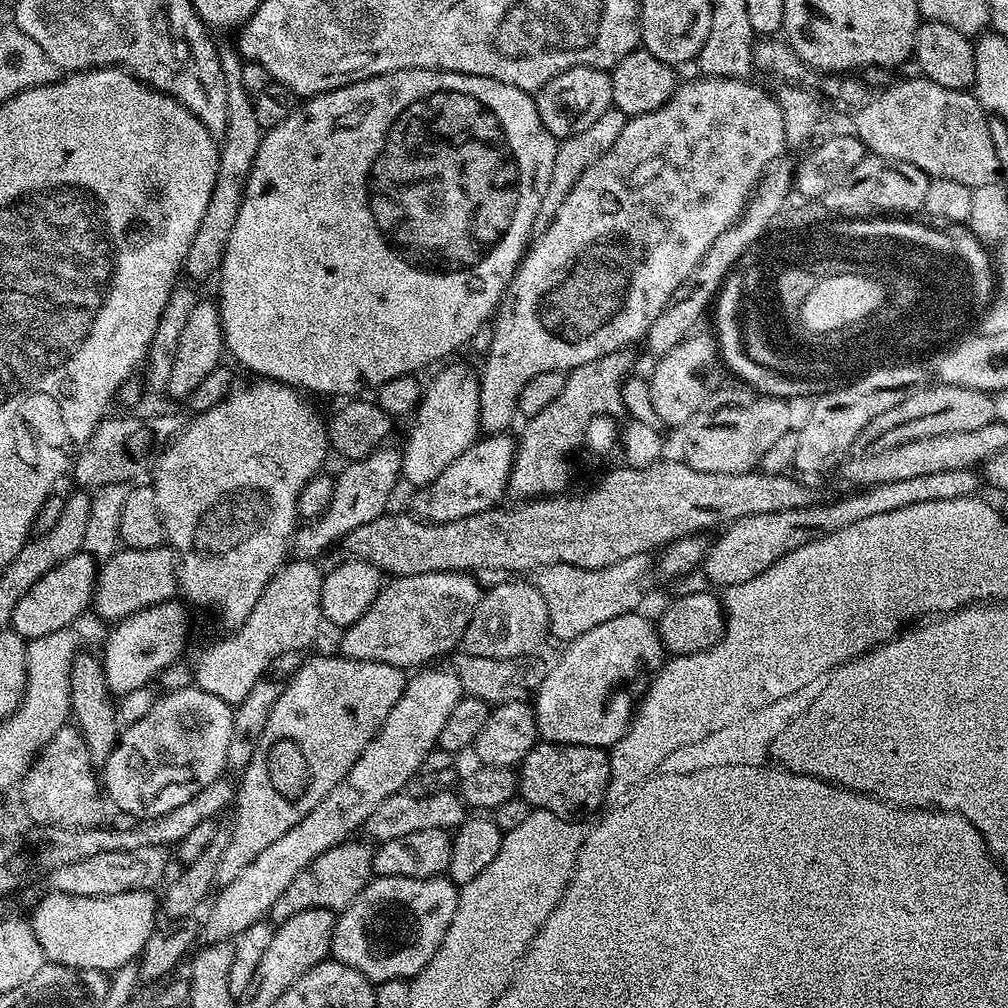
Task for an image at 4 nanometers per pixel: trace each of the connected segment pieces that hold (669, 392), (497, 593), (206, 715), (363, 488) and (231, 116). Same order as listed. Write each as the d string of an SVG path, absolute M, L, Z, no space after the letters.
M711 335L708 336L687 336L685 340L678 342L678 346L674 346L674 350L655 361L656 369L650 375L650 398L654 402L657 421L683 426L708 401L708 383L711 382L716 367L720 368L722 364L717 341Z
M509 578L504 584L494 585L480 597L480 605L474 610L470 622L464 631L463 651L478 658L518 658L530 656L537 651L536 647L549 635L548 612L542 594L532 582L523 584L523 579Z
M195 686L186 690L164 692L150 714L146 714L146 718L127 725L119 733L113 752L102 765L102 788L107 799L111 803L113 800L119 811L129 812L137 818L166 814L174 810L174 806L190 802L190 798L194 798L194 794L198 794L202 786L210 786L210 782L225 775L233 711L233 705L222 702L222 698L214 698L214 694L206 694Z
M381 446L371 452L364 460L345 463L340 476L335 477L336 485L330 506L316 520L301 523L292 537L290 552L297 560L315 561L331 544L339 545L350 530L374 522L374 518L389 511L392 491L396 488L396 479L401 479L400 461L402 452L399 447Z
M239 51L220 52L222 78L226 78L226 130L218 148L216 177L214 188L210 190L210 204L206 206L206 214L202 214L202 226L198 226L198 234L194 234L194 242L190 242L190 250L184 259L183 275L192 282L208 280L211 276L213 279L219 273L226 242L230 242L230 230L234 230L234 221L237 220L238 210L242 206L246 178L258 154L262 130L254 114L252 95L248 93L246 86L242 86L244 63Z

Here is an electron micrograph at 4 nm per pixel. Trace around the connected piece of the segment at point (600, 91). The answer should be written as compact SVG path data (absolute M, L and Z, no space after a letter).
M568 68L534 93L538 118L557 141L570 138L595 122L612 107L612 78L602 68Z

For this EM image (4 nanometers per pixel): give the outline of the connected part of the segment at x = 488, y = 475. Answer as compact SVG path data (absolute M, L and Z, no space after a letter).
M484 434L475 440L459 458L454 458L434 482L417 487L412 496L411 511L429 524L441 524L470 514L485 512L497 507L508 492L508 479L518 447L515 439L508 434Z

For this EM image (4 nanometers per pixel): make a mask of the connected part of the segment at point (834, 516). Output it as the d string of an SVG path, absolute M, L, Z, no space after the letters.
M963 468L962 470L941 470L935 474L921 474L915 478L905 478L899 482L882 482L854 490L850 496L844 496L833 504L820 504L813 502L808 508L798 510L778 510L774 514L754 514L746 518L731 521L723 529L724 532L704 553L702 561L702 575L709 585L720 584L721 589L729 588L742 582L750 582L762 570L774 566L778 558L798 550L798 546L806 546L818 538L826 538L838 530L846 530L846 526L854 526L854 522L862 522L862 518L870 518L874 514L890 514L890 510L902 510L902 506L918 506L918 502L950 502L950 498L966 498L977 495L981 490L982 476L976 468Z

